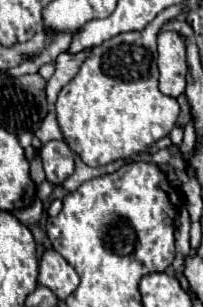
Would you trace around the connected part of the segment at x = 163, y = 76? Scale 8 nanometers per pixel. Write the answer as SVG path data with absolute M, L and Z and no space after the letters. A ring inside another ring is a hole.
M178 32L158 34L158 70L160 92L178 98L186 88L186 48Z

